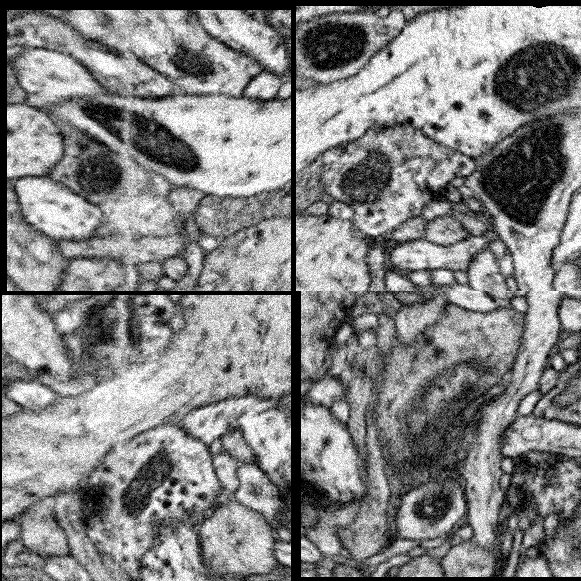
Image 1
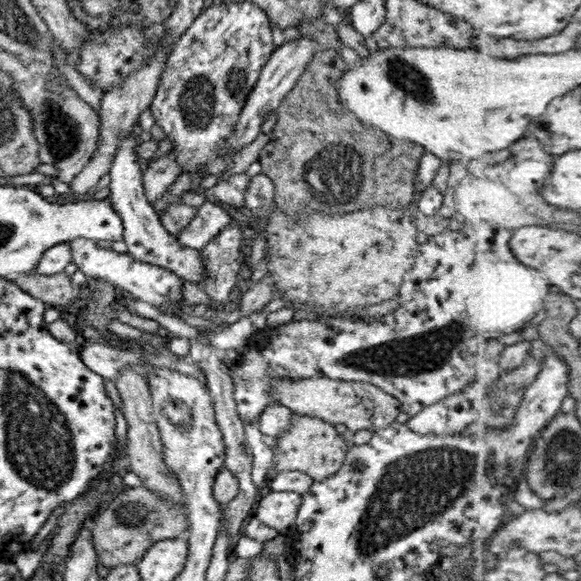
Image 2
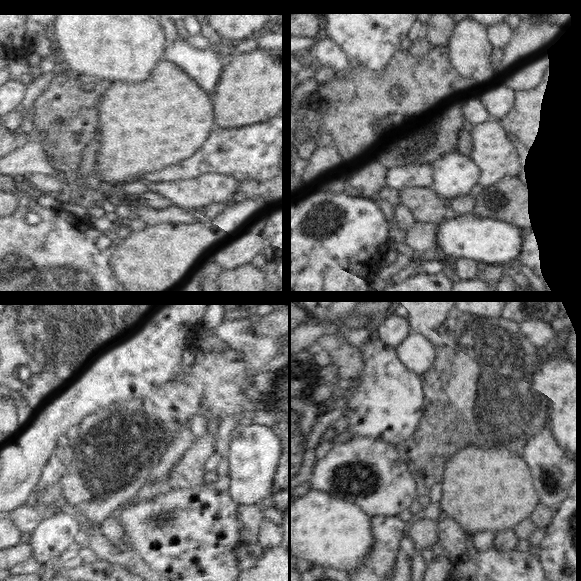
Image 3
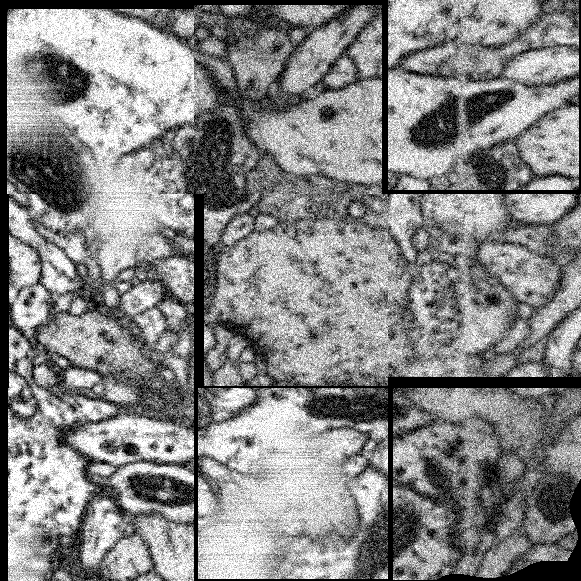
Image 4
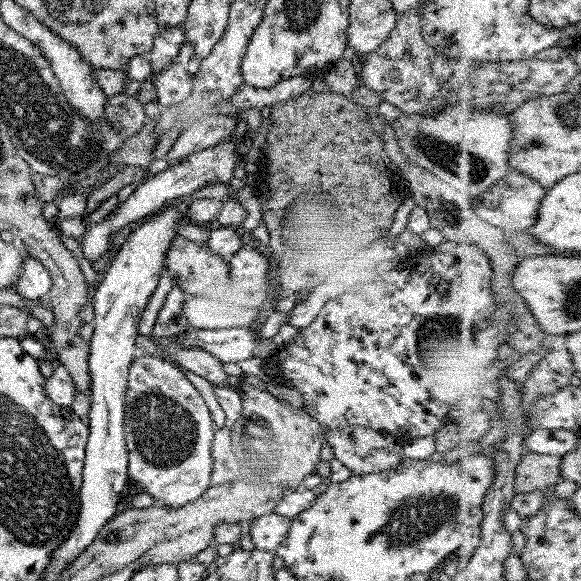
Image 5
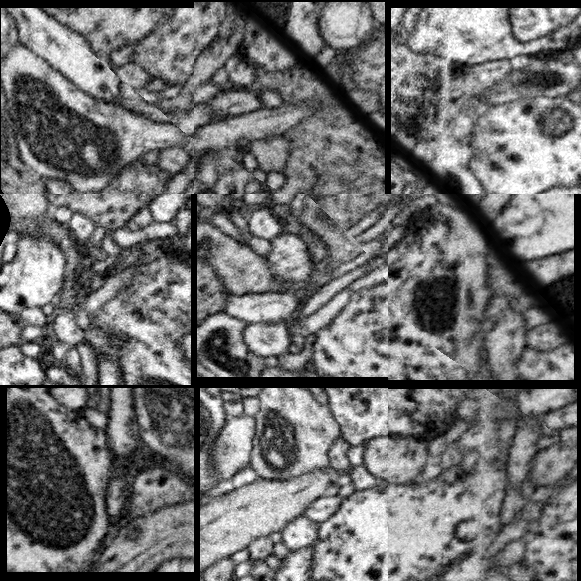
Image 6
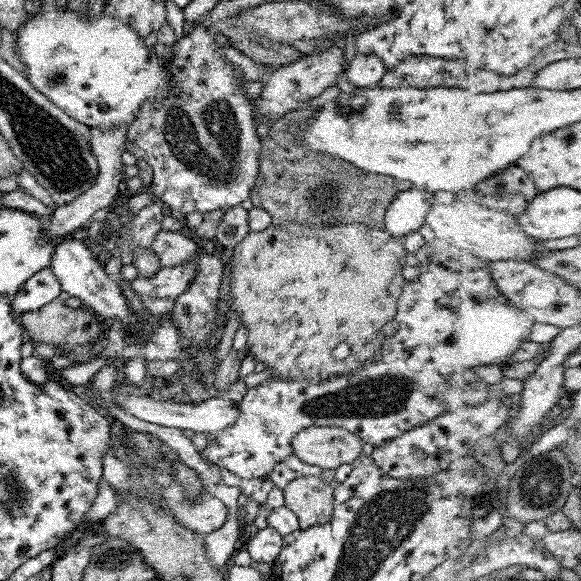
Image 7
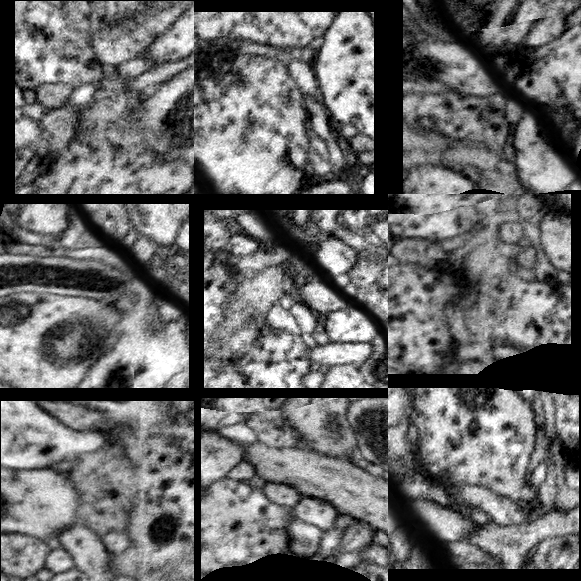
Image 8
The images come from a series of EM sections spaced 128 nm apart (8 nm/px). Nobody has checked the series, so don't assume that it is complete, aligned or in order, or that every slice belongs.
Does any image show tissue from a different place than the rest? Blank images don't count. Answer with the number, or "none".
3

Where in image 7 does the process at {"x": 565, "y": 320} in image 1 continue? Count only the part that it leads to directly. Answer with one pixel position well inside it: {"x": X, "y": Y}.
{"x": 40, "y": 290}

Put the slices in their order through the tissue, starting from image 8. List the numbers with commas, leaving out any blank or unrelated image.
8, 6, 5, 2, 7, 4, 1

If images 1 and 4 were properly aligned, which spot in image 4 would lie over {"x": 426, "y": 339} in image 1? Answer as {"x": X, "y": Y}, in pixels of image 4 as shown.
{"x": 157, "y": 356}

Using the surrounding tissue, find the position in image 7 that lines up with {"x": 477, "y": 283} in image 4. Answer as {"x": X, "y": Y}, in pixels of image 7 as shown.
{"x": 477, "y": 296}

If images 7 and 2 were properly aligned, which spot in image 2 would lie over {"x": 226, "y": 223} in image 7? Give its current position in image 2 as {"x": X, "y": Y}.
{"x": 231, "y": 192}

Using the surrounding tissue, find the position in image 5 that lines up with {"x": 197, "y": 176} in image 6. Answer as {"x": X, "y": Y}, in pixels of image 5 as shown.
{"x": 179, "y": 174}

